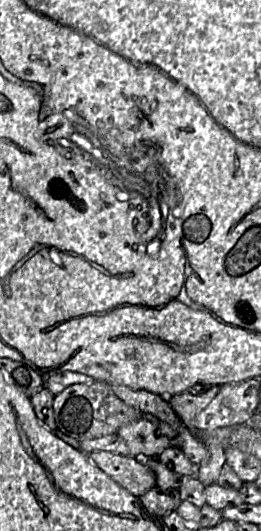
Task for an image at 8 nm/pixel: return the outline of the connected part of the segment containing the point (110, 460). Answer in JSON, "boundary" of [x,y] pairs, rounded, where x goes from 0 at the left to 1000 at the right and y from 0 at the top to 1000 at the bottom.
{"boundary":[[[352,849],[337,859],[375,881],[529,938],[598,917],[598,895],[552,864],[414,849]]]}

